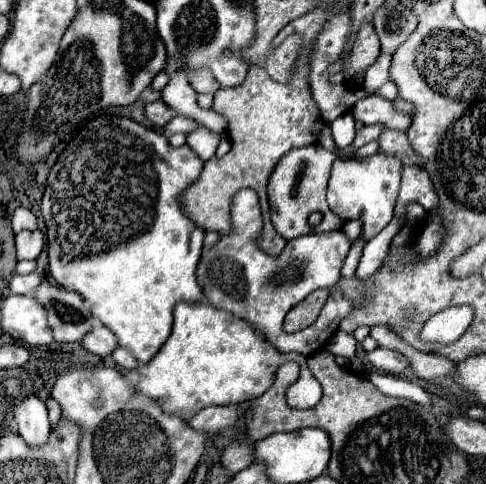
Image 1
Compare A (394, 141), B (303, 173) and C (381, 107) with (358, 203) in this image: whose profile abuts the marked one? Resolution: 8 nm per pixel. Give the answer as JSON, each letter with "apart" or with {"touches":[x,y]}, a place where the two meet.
{"A":{"touches":[393,154]},"B":{"touches":[327,186]},"C":"apart"}

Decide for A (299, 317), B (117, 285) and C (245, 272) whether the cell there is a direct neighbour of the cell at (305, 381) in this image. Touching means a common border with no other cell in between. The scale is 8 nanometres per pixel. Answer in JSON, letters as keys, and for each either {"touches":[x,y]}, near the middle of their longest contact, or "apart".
{"A":"apart","B":{"touches":[171,325]},"C":{"touches":[256,328]}}

